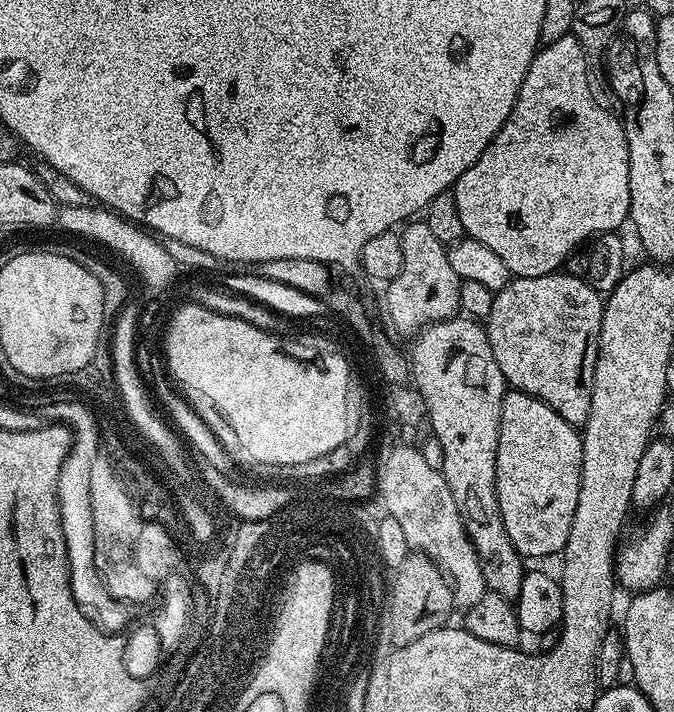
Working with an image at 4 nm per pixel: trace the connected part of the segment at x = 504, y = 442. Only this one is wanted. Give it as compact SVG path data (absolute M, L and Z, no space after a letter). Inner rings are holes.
M508 390L504 393L504 401L502 402L502 422L500 423L500 433L498 434L498 454L496 455L496 493L498 494L498 506L502 514L502 522L506 526L506 534L510 534L510 542L514 542L516 551L520 553L521 557L529 558L533 556L534 559L540 560L543 556L552 556L563 553L566 542L570 538L570 526L574 526L574 510L578 510L578 490L580 489L580 479L582 478L582 436L578 428L570 422L566 422L564 418L559 416L554 410L550 410L550 406L546 406L546 402L542 402L538 398L534 398L525 392L518 392L515 390Z

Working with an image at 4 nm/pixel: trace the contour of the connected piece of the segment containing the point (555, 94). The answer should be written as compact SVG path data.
M574 35L563 36L558 38L558 42L550 42L543 45L537 51L536 57L530 62L530 70L526 70L526 78L522 82L522 90L518 90L518 98L514 102L514 110L510 114L510 118L506 118L506 122L502 126L502 130L498 130L498 134L490 142L490 146L486 146L486 150L478 158L478 162L474 162L474 166L470 166L470 170L466 170L458 177L454 185L456 194L456 201L458 202L458 215L462 218L462 226L465 233L471 239L482 242L482 246L490 246L490 250L494 250L494 254L498 254L498 258L502 258L502 262L506 262L509 273L513 277L525 276L526 278L538 278L539 276L549 276L551 272L559 272L565 267L566 261L583 245L585 242L592 239L593 236L600 235L601 232L615 232L621 226L620 223L625 223L628 220L628 211L630 210L630 154L628 153L628 143L626 142L626 134L624 133L624 126L621 117L615 111L598 106L598 102L594 102L594 94L590 94L590 86L592 81L590 79L590 71L588 72L588 63L590 57L584 48L578 42L578 38Z

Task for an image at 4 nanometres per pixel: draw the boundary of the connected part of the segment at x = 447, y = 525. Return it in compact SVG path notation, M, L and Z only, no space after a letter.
M396 446L394 454L383 457L383 471L374 479L383 483L384 493L390 500L396 516L399 516L400 527L405 534L404 543L413 553L427 556L429 560L444 571L444 576L452 585L452 602L457 609L467 610L474 606L486 593L484 575L478 554L466 534L466 526L462 522L462 514L458 510L458 502L454 502L454 494L450 494L450 486L446 486L443 471L426 463L426 458L416 446Z

